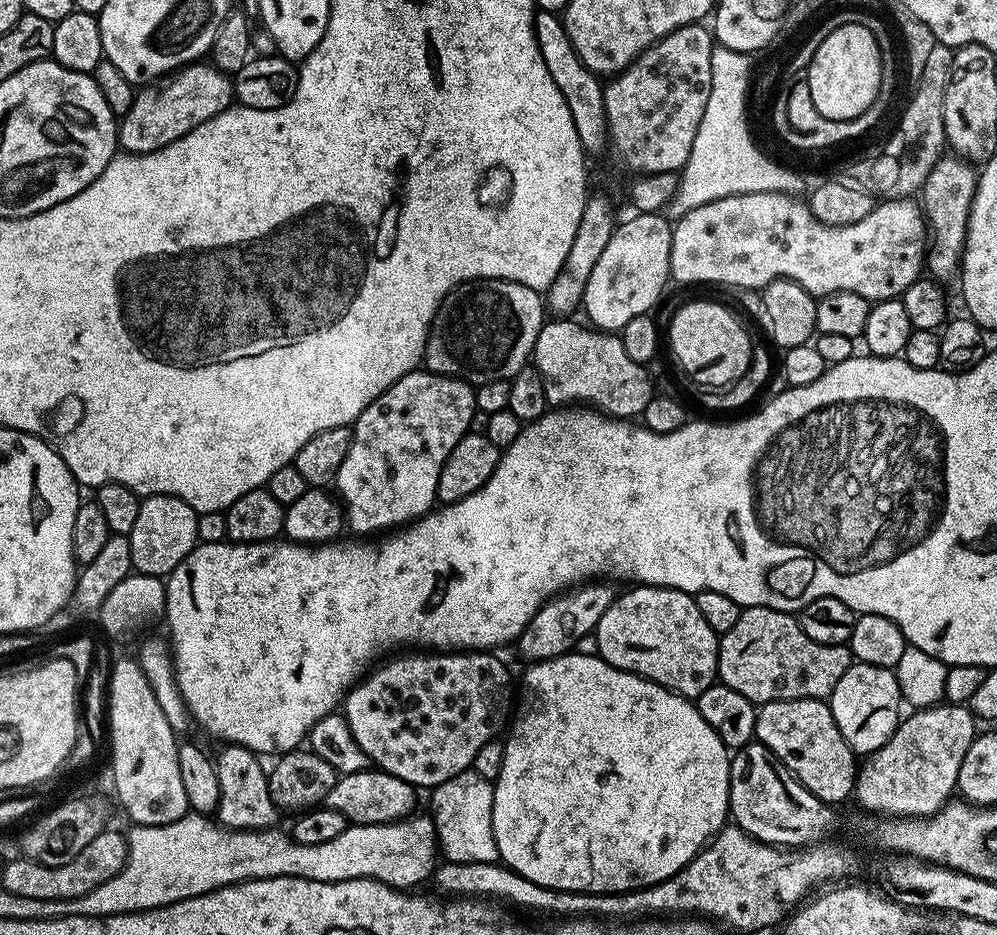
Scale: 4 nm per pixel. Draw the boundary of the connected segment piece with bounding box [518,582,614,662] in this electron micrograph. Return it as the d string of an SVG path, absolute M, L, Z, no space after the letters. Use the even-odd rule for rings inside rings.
M585 582L545 602L534 614L532 621L525 626L518 641L525 661L535 662L564 656L575 649L578 638L593 635L598 626L598 618L606 614L614 599L611 586L604 583L608 582Z

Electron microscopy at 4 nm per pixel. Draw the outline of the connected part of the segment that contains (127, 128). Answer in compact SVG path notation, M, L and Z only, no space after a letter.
M193 62L177 68L176 71L168 73L167 77L159 82L153 82L141 87L136 93L130 110L119 121L118 144L124 152L153 152L194 130L194 126L202 126L214 114L233 107L234 84L229 73L221 70L212 62Z

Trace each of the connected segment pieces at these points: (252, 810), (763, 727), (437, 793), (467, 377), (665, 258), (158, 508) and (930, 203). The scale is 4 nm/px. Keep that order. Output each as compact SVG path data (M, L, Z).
M230 744L221 747L220 753L215 753L216 773L218 774L218 790L220 791L220 801L216 807L214 816L225 828L261 828L273 827L277 822L276 815L278 809L272 803L270 790L268 789L268 772L260 765L261 757L252 752L249 748L243 748L237 744Z
M775 700L759 705L755 739L766 745L799 782L818 799L839 806L856 786L857 753L842 738L831 707L824 700Z
M469 770L460 772L431 791L430 812L435 822L437 845L449 863L490 864L499 859L493 832L493 790L491 781Z
M470 280L447 292L432 320L423 367L478 385L511 380L533 359L536 339L546 322L541 293L513 280Z
M636 212L629 220L617 223L606 250L602 250L594 270L590 270L590 282L586 282L582 312L592 319L593 329L616 334L630 318L653 311L664 287L670 284L672 230L669 217L658 212Z
M146 496L141 499L138 519L128 535L133 569L142 575L167 578L192 553L198 541L196 511L177 496Z
M945 154L930 170L922 189L922 211L926 221L926 268L937 281L945 282L957 275L964 255L964 239L968 229L968 215L976 197L978 172L969 161Z

